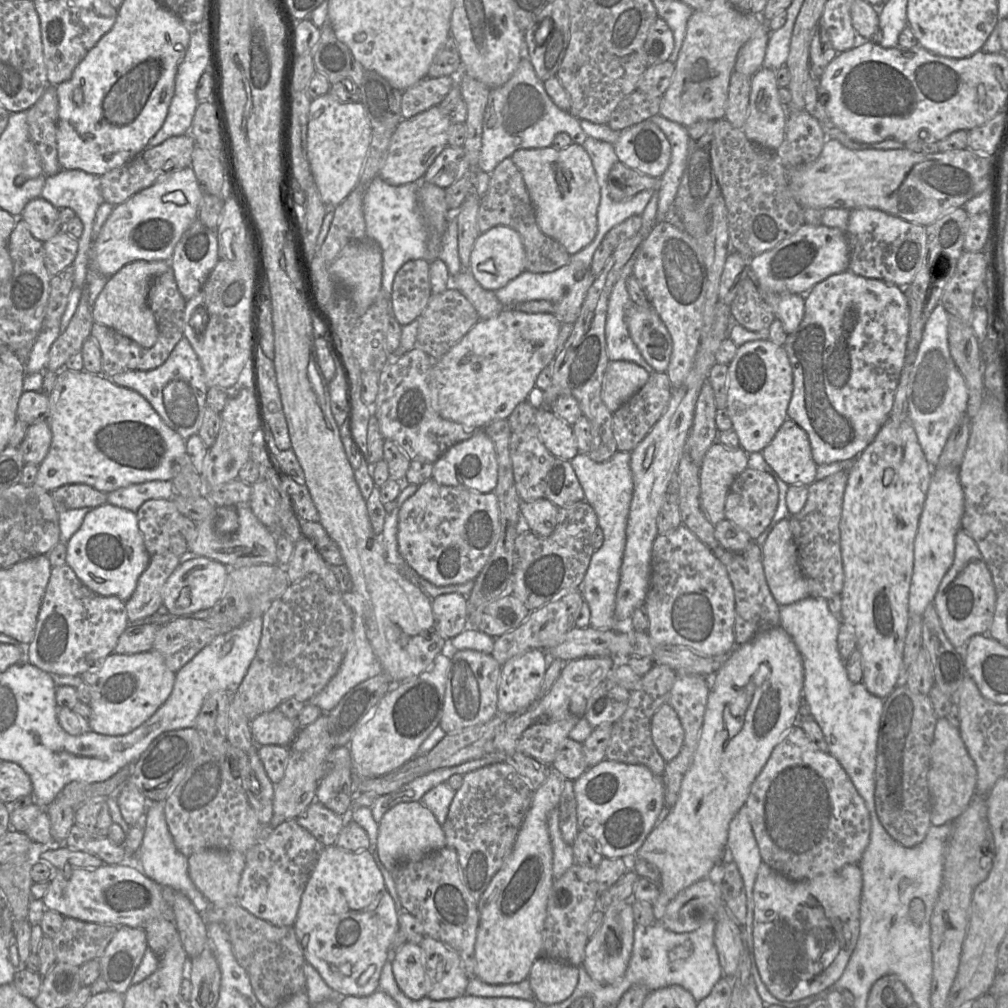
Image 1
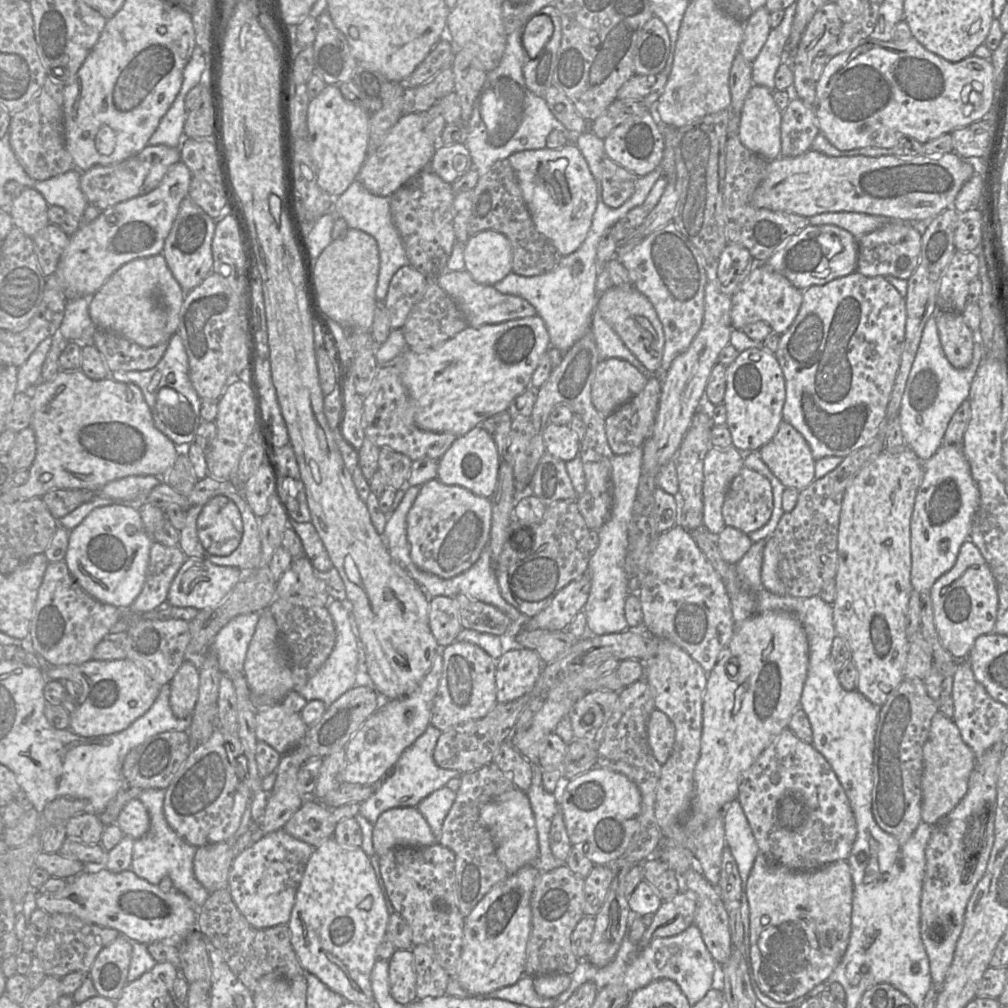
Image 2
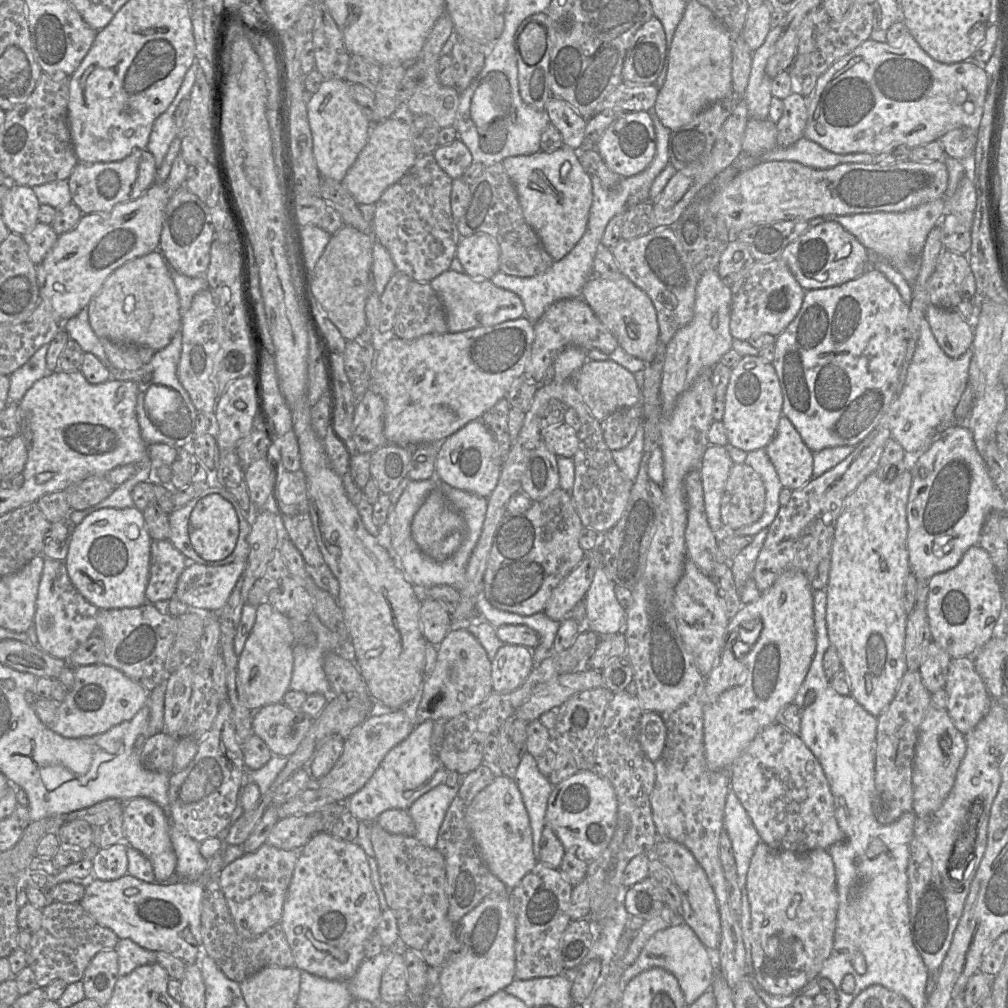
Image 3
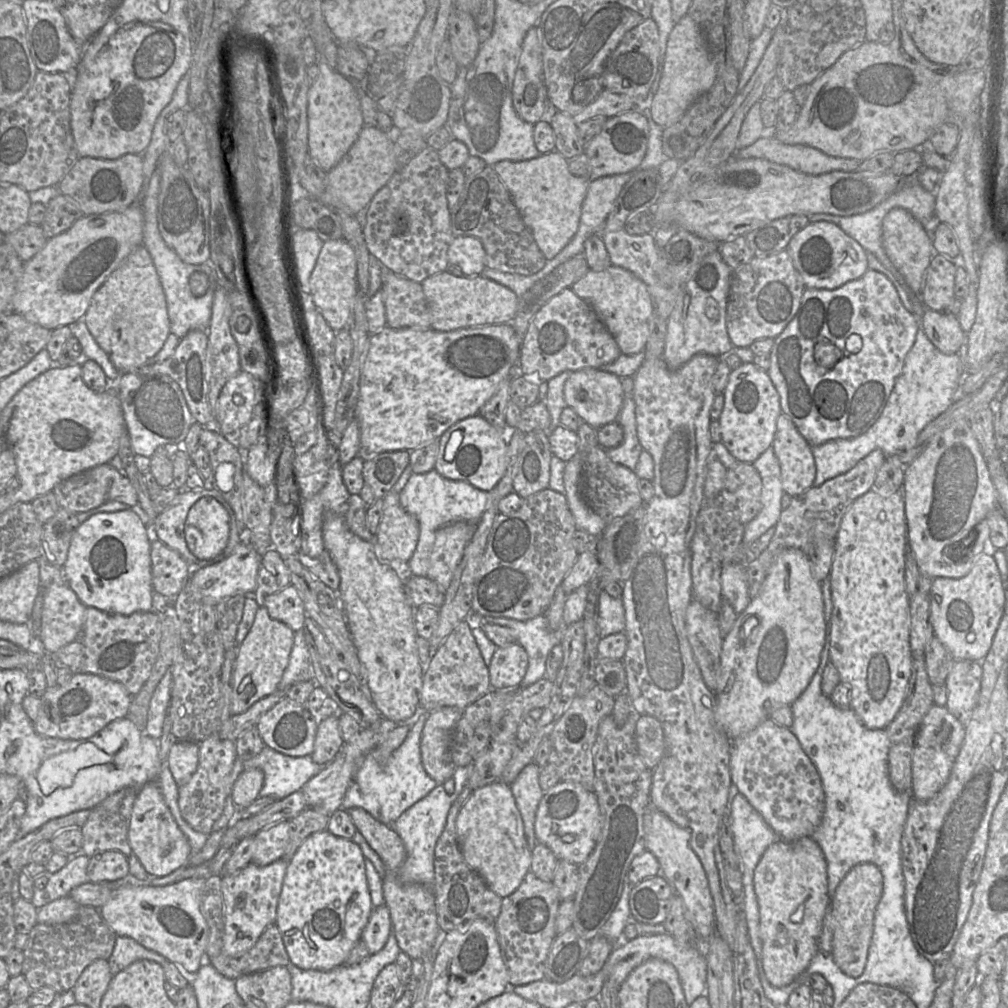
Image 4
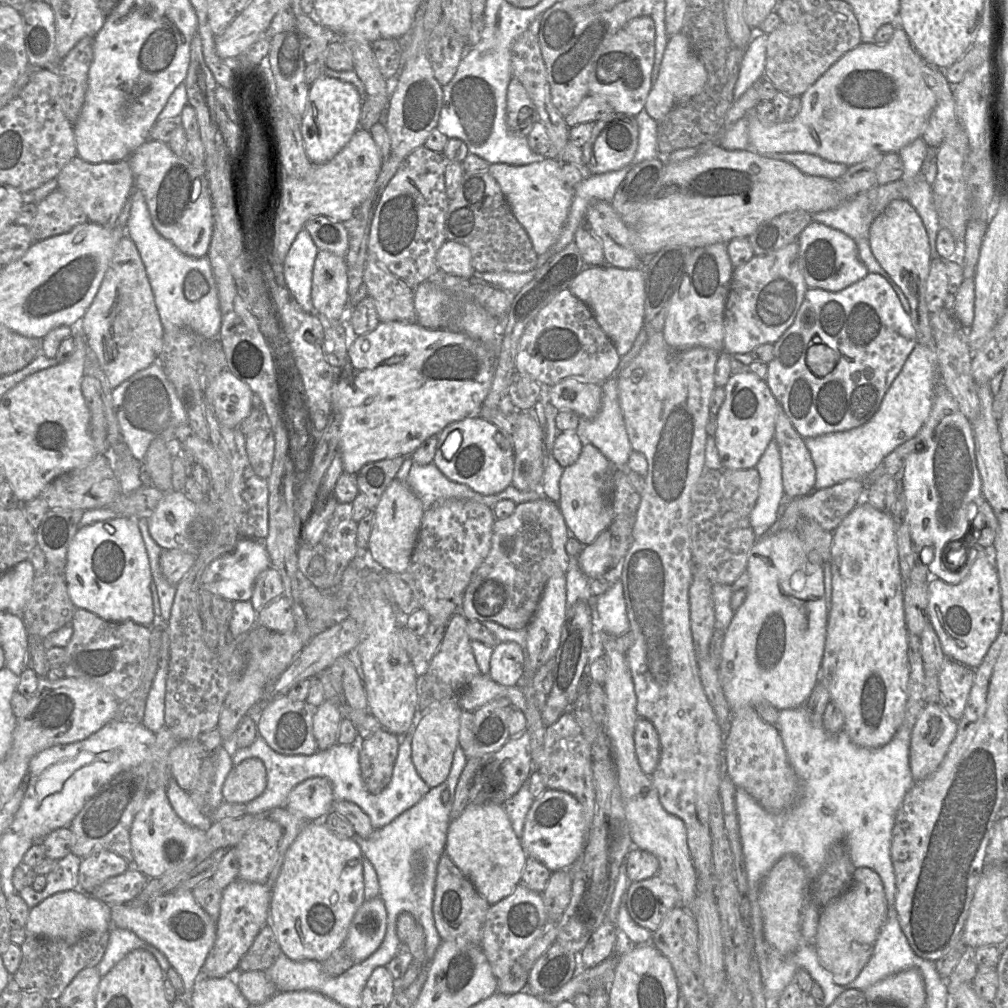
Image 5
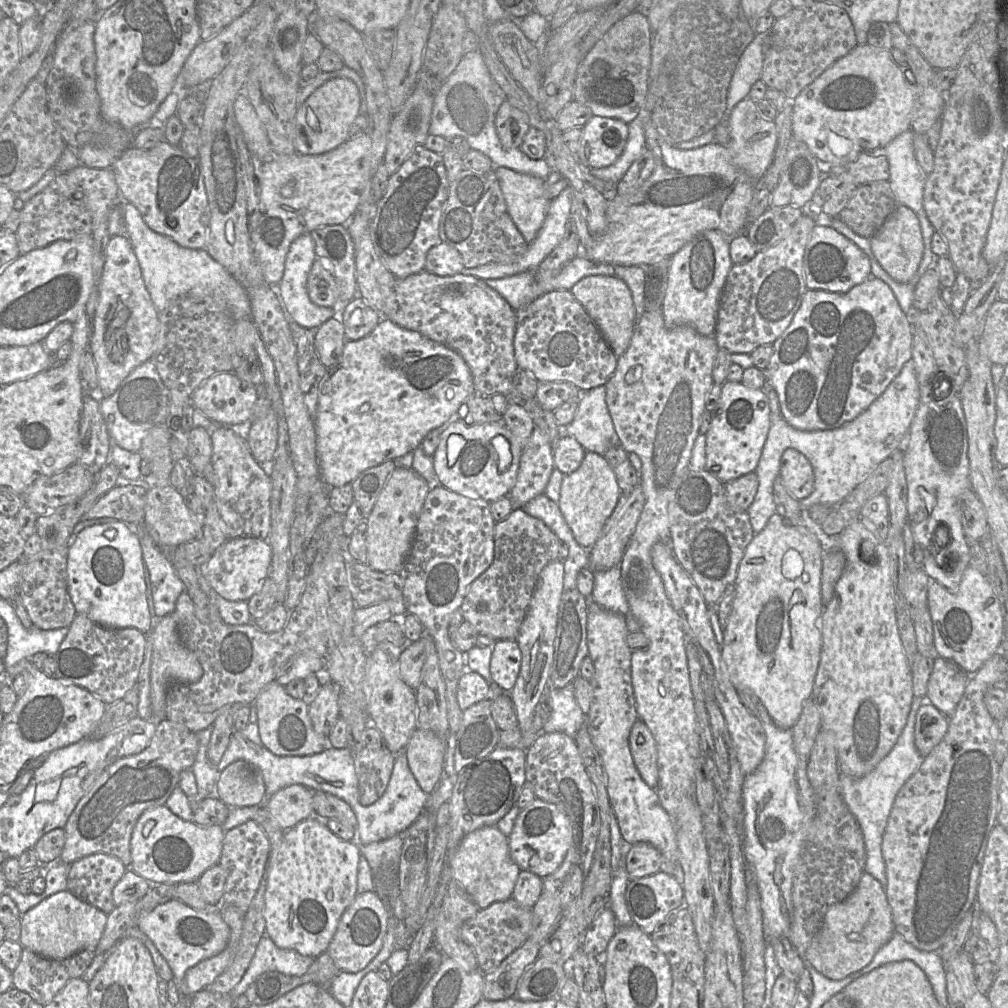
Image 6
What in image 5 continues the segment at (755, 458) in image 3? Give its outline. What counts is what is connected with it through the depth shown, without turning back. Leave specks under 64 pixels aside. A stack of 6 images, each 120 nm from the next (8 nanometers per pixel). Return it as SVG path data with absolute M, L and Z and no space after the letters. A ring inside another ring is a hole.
M770 441L755 469L760 477L758 498L748 520L756 537L763 537L778 520L778 508L786 498L782 485L781 458L777 442Z

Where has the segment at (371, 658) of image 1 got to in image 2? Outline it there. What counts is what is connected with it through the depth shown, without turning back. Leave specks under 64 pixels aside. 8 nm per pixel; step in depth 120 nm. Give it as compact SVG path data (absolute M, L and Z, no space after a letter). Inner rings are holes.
M328 594L326 608L328 609L335 625L335 646L327 660L319 668L316 674L307 681L307 683L298 691L298 693L302 697L304 697L307 702L317 699L324 702L326 707L328 707L342 694L356 687L355 684L357 677L359 650L357 638L352 628L352 613L350 601L347 598L340 601L334 599Z

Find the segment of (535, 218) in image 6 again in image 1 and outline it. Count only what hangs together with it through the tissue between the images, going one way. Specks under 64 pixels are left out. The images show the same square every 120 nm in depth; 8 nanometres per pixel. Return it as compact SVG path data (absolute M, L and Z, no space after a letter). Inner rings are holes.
M572 142L564 149L553 146L520 149L512 154L511 159L523 177L540 230L564 246L570 255L588 246L598 231L600 186L583 146Z

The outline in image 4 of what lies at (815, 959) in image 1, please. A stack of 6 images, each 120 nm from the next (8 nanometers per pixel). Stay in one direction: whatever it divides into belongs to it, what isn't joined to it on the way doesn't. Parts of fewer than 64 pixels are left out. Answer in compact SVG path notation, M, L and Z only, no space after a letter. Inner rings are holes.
M811 837L793 842L776 840L756 859L752 877L758 907L758 976L765 986L782 987L803 973L818 952L818 939L830 903L826 860Z

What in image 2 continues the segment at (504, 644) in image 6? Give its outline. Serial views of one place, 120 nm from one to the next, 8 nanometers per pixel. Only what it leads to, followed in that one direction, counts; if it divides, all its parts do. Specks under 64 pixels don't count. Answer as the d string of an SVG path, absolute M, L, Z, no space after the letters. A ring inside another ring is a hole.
M513 648L496 660L497 703L509 703L530 692L536 684L544 662L529 648Z

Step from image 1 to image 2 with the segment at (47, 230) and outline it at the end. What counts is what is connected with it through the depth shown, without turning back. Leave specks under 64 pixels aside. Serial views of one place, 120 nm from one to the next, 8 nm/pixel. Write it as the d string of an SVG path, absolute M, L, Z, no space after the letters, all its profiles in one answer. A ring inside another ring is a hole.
M26 187L10 207L13 226L32 237L49 224L49 205L44 197L31 187Z

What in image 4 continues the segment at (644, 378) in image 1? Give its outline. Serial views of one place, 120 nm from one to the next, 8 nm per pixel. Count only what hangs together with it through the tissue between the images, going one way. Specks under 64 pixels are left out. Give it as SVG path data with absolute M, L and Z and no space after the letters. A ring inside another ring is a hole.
M585 368L573 372L565 383L564 399L567 407L572 408L582 422L594 428L617 420L624 402L624 390L621 379L612 373L596 368Z

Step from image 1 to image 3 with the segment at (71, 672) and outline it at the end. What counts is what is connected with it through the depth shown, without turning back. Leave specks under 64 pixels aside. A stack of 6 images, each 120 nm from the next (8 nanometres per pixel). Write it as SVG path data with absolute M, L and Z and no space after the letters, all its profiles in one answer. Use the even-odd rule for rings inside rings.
M44 557L33 621L38 646L43 651L57 659L68 660L71 654L98 629L96 620L98 610L74 587L65 561Z

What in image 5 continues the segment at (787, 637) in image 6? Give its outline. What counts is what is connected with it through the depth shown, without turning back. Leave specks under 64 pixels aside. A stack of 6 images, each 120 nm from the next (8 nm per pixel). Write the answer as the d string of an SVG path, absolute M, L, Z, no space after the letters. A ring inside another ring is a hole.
M780 529L775 534L766 534L757 538L749 552L746 572L749 575L747 594L742 605L734 612L733 618L724 633L722 652L719 659L719 673L724 696L732 712L745 706L754 706L760 702L767 702L778 710L804 706L819 681L826 640L828 609L824 592L823 565L809 562L803 543L794 531ZM794 572L802 572L805 576L805 585L799 591L792 589L790 586L790 578Z

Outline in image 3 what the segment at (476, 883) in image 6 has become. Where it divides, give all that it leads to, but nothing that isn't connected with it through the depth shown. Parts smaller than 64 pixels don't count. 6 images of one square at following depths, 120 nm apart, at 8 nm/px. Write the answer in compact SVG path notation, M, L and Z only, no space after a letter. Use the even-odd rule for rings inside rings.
M500 775L481 790L468 806L466 824L487 868L511 890L536 865L530 820L513 778Z

